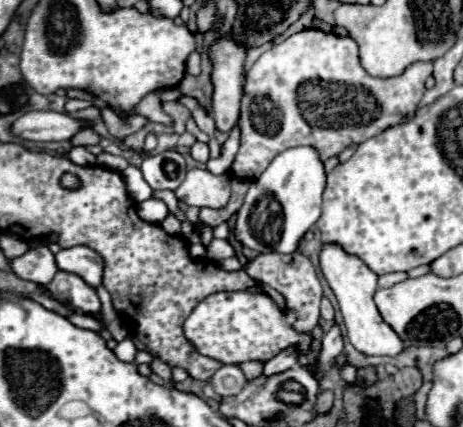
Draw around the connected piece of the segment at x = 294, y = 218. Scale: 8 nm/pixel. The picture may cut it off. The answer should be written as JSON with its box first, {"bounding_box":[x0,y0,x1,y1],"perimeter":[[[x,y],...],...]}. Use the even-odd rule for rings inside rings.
{"bounding_box":[233,147,325,253],"perimeter":[[[293,147],[279,153],[257,181],[251,181],[233,235],[257,253],[293,253],[303,235],[321,215],[321,195],[325,189],[325,171],[319,155],[311,147]]]}

